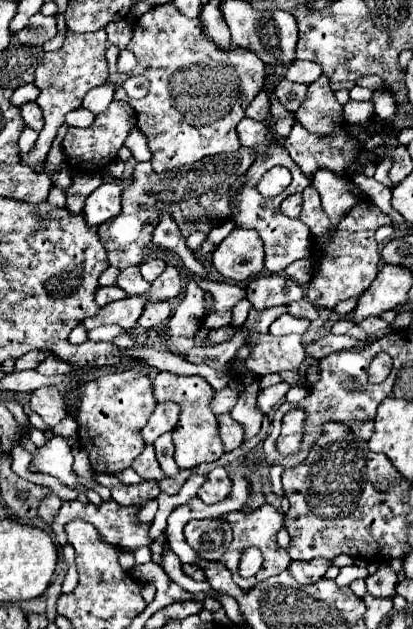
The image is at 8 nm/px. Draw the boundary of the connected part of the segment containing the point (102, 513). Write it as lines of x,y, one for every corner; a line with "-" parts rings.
78,499
62,501
62,507
58,509
58,513
56,513
50,529
52,529
54,537
56,537
56,541
64,547
64,545
68,543
66,529
64,529
66,523
70,523
72,519
88,521
88,523
92,523
92,525
96,527
96,531
98,531
98,535
100,535
100,539
102,539
104,543
110,543
110,545
114,545
114,547
120,549
120,551
128,551
128,549
130,549
130,551
136,551
138,547
144,547
144,545
146,545
146,547
150,547
150,551
152,551
152,561
154,561
154,563
160,563
164,551
170,549
168,537
166,537
166,533
162,533
160,537
150,539
148,531
150,531
150,525
152,525
152,523
140,523
138,511
140,511
140,507
126,507
126,505
120,505
120,503
112,501
112,499
110,499
110,501
102,501
100,505
82,503
82,501
78,501

